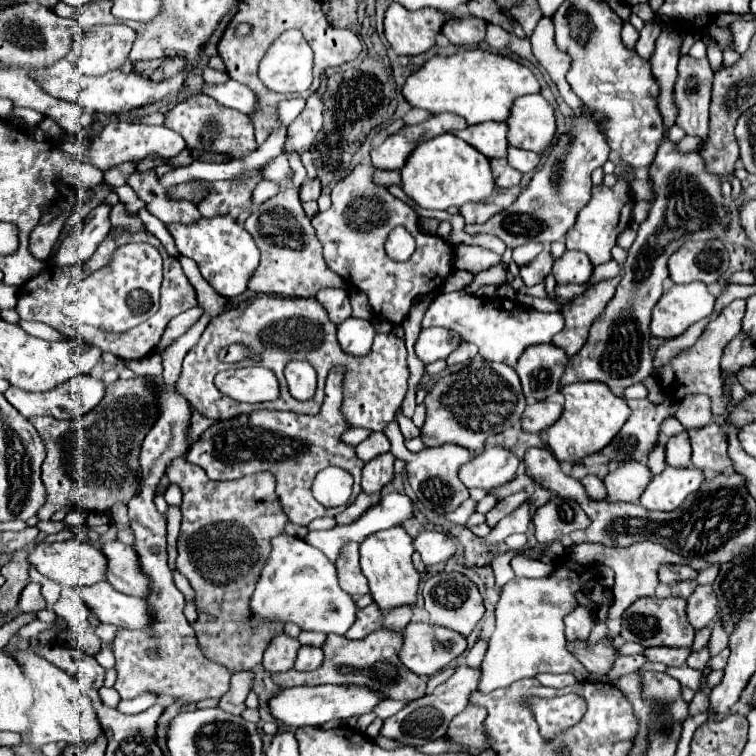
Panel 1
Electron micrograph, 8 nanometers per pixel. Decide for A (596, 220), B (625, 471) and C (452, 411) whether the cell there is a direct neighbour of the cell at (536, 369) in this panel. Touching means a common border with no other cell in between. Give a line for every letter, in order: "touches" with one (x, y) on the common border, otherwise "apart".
A: apart
B: apart
C: touches (520, 384)

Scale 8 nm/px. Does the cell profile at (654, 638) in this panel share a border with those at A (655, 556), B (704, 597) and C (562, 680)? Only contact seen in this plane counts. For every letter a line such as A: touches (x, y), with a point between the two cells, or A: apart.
A: touches (632, 602)
B: touches (687, 618)
C: apart

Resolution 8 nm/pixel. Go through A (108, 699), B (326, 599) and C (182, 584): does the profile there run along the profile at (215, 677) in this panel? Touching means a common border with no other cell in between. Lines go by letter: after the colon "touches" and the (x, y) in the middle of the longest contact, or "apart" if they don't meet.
A: touches (117, 692)
B: apart
C: touches (177, 587)

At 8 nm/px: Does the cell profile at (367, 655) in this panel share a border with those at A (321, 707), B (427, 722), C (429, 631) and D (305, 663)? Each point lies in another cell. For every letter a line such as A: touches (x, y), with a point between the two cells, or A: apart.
A: touches (337, 684)
B: touches (417, 698)
C: touches (403, 663)
D: touches (314, 669)

